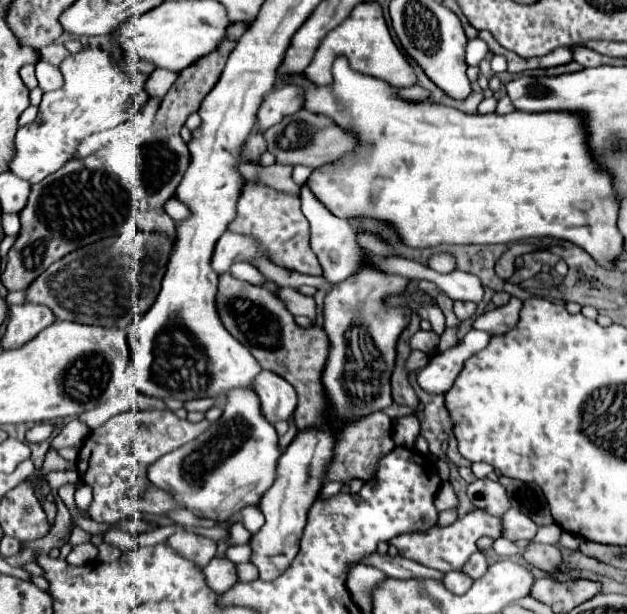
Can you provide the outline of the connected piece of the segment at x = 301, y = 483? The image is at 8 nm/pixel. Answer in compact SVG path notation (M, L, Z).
M330 427L308 429L304 433L298 433L296 439L282 453L278 461L276 481L260 501L260 509L266 517L266 523L250 539L252 563L258 567L262 581L278 579L296 557L300 547L300 537L306 527L308 511L318 497L318 491L322 487L322 477L326 473L326 465L332 461L332 453L334 453L334 435Z

